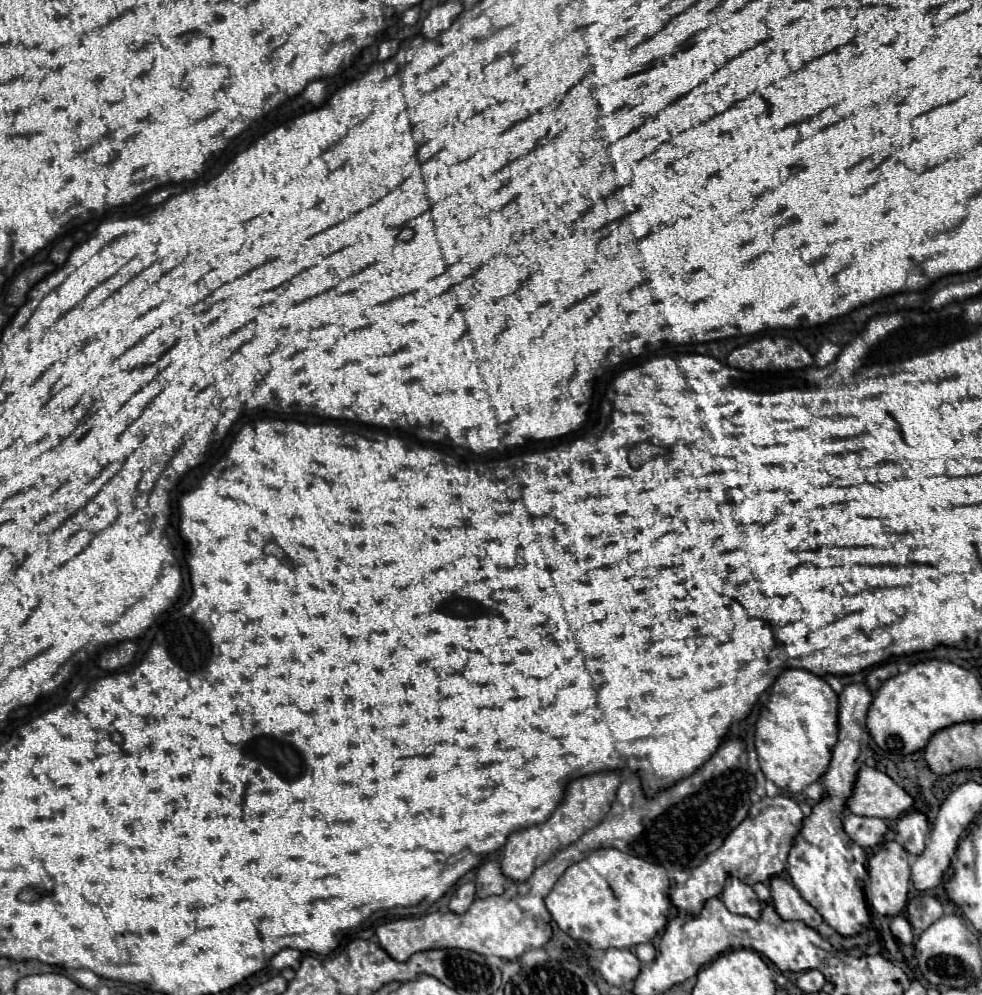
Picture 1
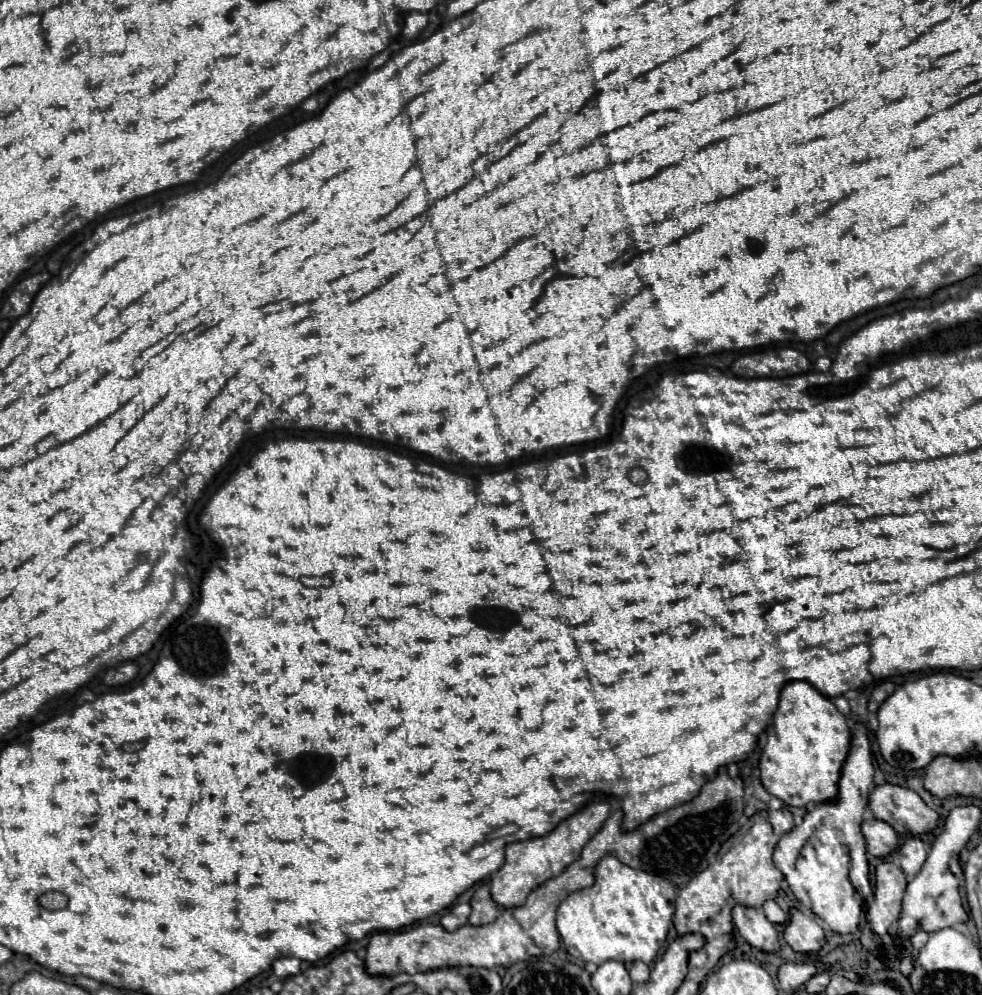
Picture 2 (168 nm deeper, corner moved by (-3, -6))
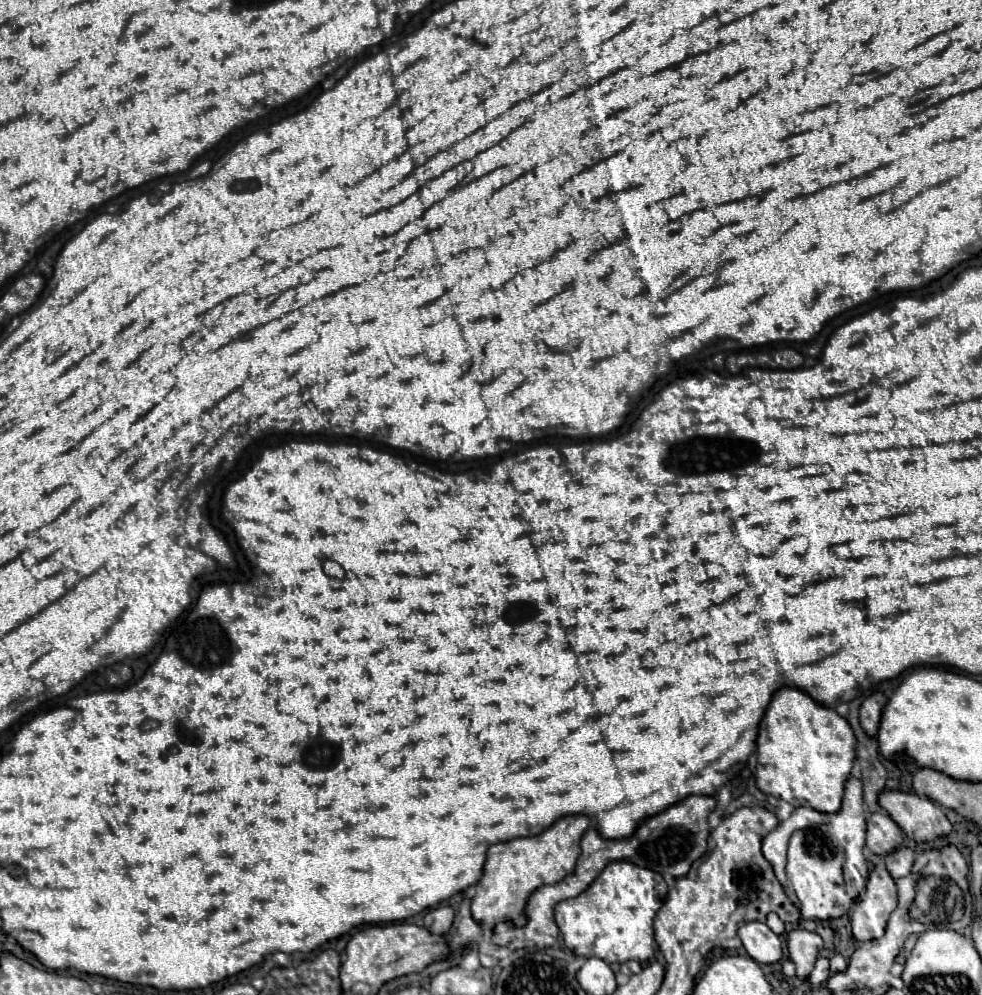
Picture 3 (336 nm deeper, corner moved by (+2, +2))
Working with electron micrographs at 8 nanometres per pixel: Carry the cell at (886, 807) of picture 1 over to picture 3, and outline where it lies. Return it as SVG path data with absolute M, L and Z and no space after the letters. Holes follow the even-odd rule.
M883 791L879 795L879 805L891 815L891 819L895 819L895 823L899 823L907 835L913 833L917 843L929 843L947 837L953 829L937 803L915 793Z

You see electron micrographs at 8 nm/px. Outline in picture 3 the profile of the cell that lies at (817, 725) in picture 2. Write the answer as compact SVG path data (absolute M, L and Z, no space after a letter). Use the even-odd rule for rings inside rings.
M783 687L773 695L757 737L757 787L793 807L811 807L821 813L841 809L843 789L857 757L851 725L835 711L821 707L807 693Z

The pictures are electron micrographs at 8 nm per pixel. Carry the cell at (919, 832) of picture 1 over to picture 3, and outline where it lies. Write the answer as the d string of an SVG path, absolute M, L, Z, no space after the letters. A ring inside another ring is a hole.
M899 847L897 851L889 853L885 857L885 867L887 867L889 875L893 879L905 877L911 871L911 867L913 867L913 857L915 857L915 853L909 847Z

